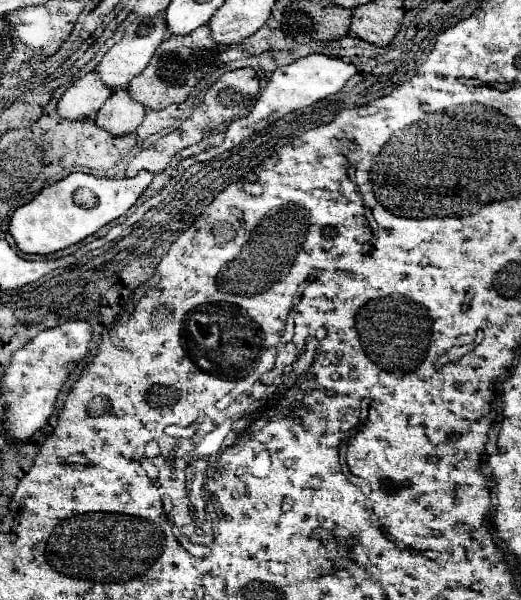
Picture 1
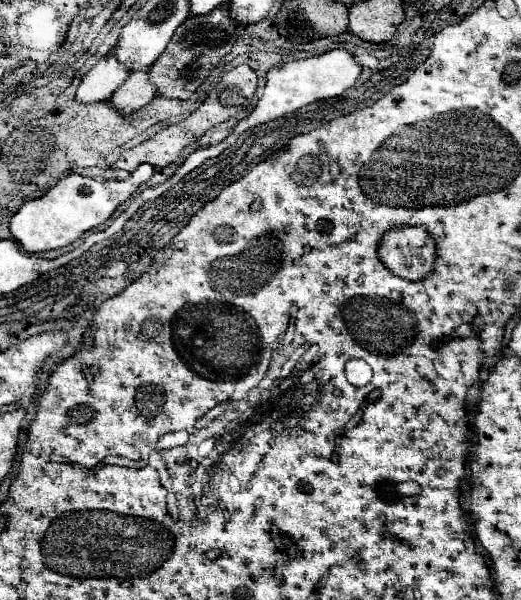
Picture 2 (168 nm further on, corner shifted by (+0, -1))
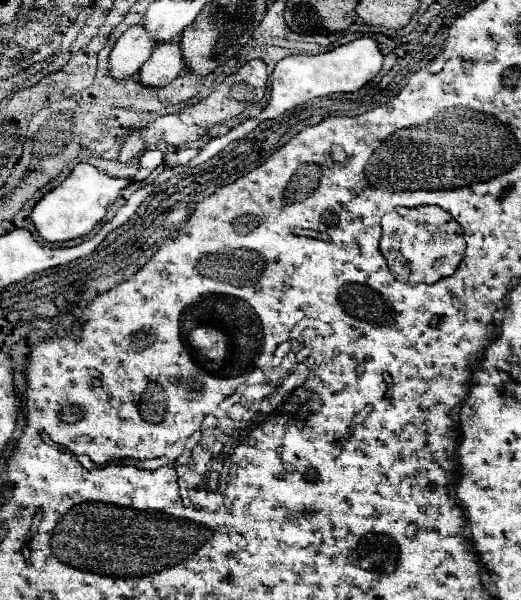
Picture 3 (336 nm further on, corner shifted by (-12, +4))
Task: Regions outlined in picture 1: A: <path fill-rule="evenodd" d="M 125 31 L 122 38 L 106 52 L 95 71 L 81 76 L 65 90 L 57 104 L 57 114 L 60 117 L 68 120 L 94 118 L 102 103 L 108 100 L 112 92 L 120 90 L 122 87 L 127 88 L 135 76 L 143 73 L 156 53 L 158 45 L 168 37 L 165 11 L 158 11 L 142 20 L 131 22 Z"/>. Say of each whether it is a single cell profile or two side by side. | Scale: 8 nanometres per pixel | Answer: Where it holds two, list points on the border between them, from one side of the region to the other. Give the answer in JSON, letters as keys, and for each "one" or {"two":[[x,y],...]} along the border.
{"A":{"two":[[95,71],[103,81],[114,90]]}}

